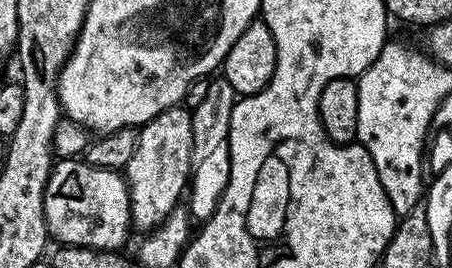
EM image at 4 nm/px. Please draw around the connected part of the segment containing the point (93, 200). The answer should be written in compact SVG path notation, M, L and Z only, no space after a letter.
M58 159L48 175L44 187L44 220L49 236L63 246L75 245L81 249L118 251L123 247L126 236L132 233L130 224L130 192L126 178L119 170L92 167L85 159Z

